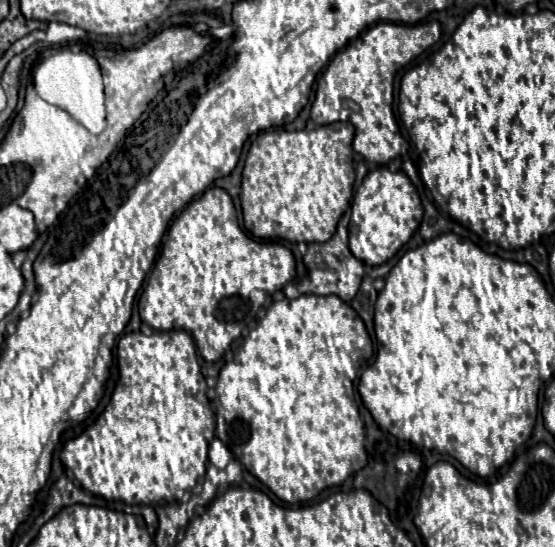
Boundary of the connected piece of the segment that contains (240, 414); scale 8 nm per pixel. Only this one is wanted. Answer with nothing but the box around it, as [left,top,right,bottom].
[216,296,374,504]

